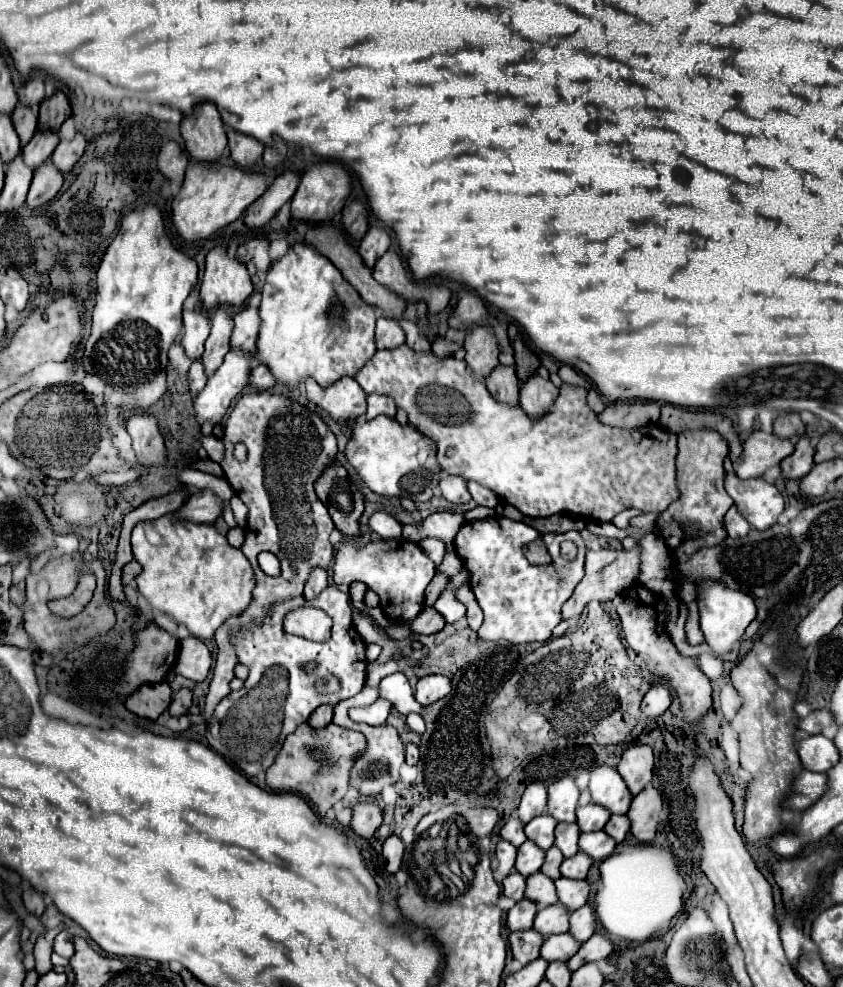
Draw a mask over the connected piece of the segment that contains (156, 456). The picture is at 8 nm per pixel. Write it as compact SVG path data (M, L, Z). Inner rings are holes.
M132 414L126 420L126 430L132 436L132 446L138 458L138 464L152 468L166 462L164 440L158 432L156 418L148 414Z

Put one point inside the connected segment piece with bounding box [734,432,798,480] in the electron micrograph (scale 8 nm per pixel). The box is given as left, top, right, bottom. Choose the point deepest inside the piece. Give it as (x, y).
(761, 451)

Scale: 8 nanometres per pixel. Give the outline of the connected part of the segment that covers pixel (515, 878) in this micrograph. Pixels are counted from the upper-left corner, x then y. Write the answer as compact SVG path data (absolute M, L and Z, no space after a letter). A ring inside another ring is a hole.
M512 872L512 874L508 874L508 876L504 878L502 888L504 888L504 890L502 890L502 894L504 894L506 898L512 898L512 900L520 902L520 900L524 898L526 878L524 878L524 876L520 876L520 874L516 874L516 872Z

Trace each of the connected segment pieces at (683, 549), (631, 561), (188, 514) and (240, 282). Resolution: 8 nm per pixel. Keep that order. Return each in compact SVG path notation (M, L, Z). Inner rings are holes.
M696 430L696 432L684 432L678 436L678 492L680 498L658 516L656 520L656 530L664 538L666 546L670 548L674 558L680 558L680 562L685 562L694 554L694 550L700 550L702 546L716 546L718 542L726 540L726 528L724 528L724 514L732 506L732 500L728 498L728 492L724 490L724 458L728 454L728 444L726 440L714 432L714 430Z
M588 550L586 554L586 576L584 580L576 586L574 594L568 598L566 606L562 606L562 620L578 618L584 610L584 606L590 600L614 600L626 586L638 582L638 566L640 566L640 552L626 552L626 550Z
M210 490L194 492L184 506L174 514L174 518L186 518L186 522L212 524L222 514L224 502Z
M224 248L210 250L200 284L202 308L210 312L216 306L240 306L250 294L252 282L246 266L230 258Z

